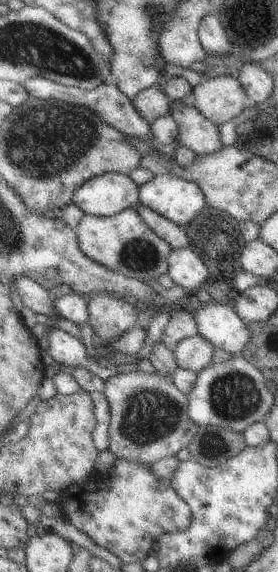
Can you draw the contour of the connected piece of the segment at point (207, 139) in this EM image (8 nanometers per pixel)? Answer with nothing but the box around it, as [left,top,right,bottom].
[169,101,225,156]

